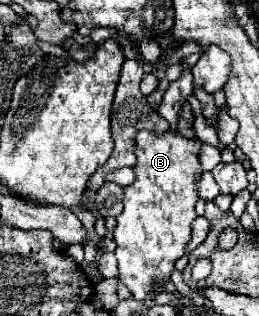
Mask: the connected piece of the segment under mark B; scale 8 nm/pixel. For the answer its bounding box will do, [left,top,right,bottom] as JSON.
[114,131,202,299]

